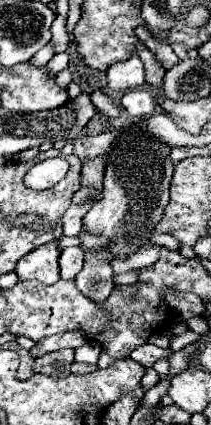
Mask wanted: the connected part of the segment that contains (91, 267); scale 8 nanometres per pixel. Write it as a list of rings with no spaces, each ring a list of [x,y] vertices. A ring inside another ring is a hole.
[[[81,231],[81,249],[85,251],[85,265],[75,277],[75,285],[83,295],[95,303],[103,303],[115,283],[113,283],[113,271],[111,271],[111,253],[105,249],[107,241],[103,237],[89,235],[87,231]]]

